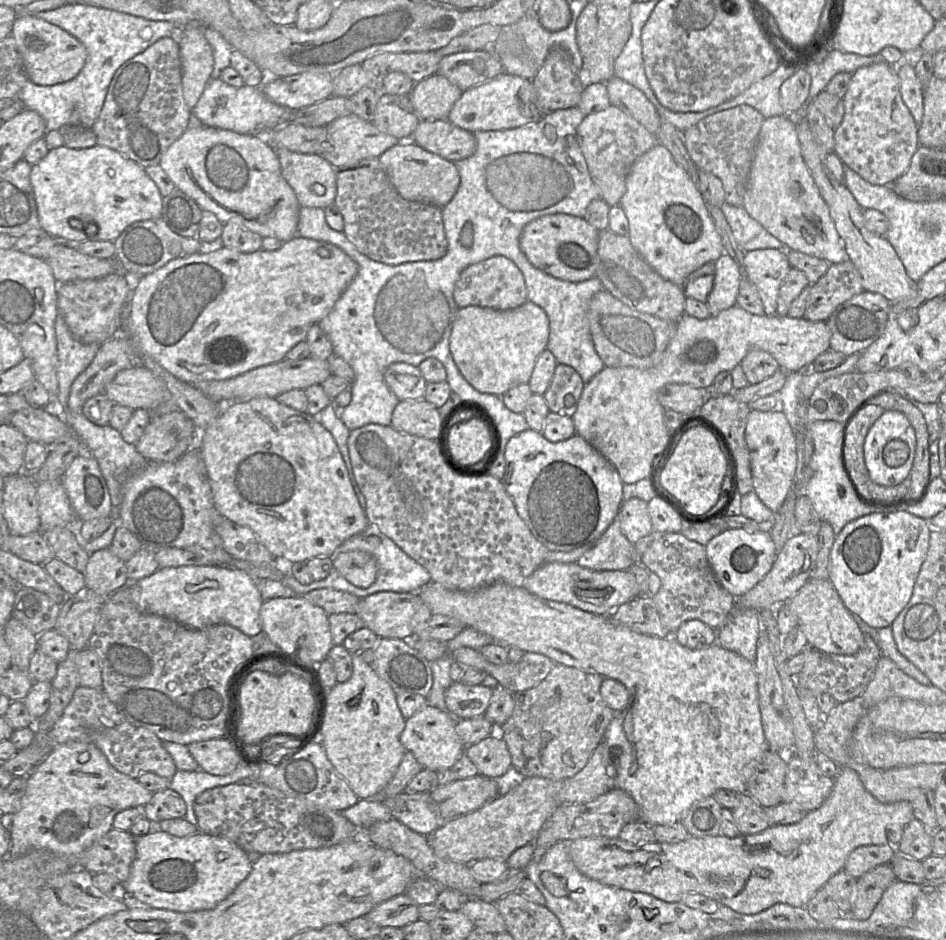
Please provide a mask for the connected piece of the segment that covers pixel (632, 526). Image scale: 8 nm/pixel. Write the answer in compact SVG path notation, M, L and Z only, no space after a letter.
M630 498L623 501L618 512L621 531L633 545L653 531L647 507L644 500Z

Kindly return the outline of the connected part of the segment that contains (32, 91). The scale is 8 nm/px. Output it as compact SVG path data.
M67 3L52 10L41 11L35 16L67 31L87 50L86 63L75 78L49 86L37 85L27 80L16 97L24 108L34 110L44 118L47 131L59 130L66 124L80 124L91 129L100 115L116 70L159 39L170 37L174 27L181 26L170 21L152 21L80 3Z

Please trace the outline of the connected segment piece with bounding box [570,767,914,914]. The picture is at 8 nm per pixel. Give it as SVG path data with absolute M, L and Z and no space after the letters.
M840 767L828 798L797 823L774 825L757 834L733 838L689 836L675 844L648 842L634 845L618 837L579 838L570 842L570 857L583 875L608 886L646 893L665 902L680 902L686 894L702 894L735 912L756 914L777 903L805 907L833 875L844 869L853 850L866 845L890 844L896 847L912 819L913 807L909 801L881 803L865 789L856 771Z

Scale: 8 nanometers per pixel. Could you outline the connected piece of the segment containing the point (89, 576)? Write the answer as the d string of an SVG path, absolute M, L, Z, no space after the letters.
M109 547L89 555L84 578L86 590L102 597L109 597L130 582L125 562L113 554Z

